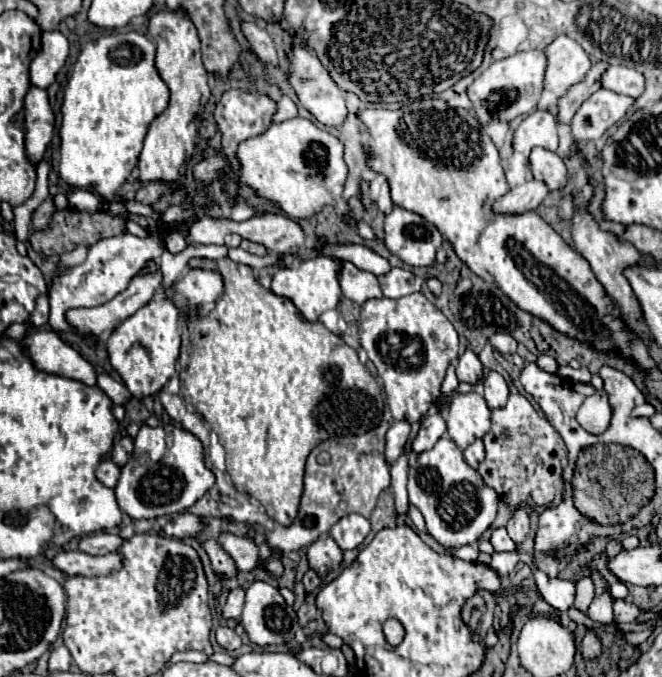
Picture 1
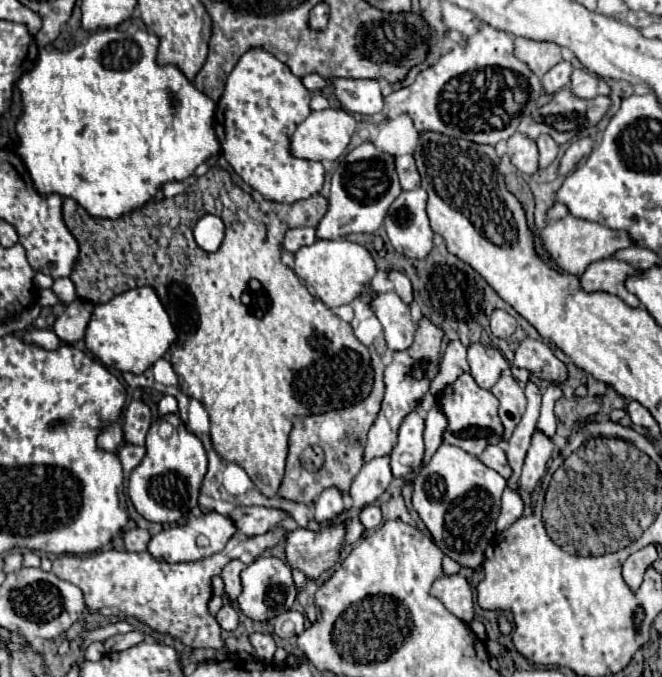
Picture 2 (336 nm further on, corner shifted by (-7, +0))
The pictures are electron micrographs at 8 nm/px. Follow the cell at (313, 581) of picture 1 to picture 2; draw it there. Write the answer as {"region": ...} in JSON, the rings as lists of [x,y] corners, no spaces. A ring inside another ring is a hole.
{"region":[[[353,519],[353,521],[349,523],[349,527],[347,527],[347,533],[345,533],[345,541],[343,541],[343,545],[351,545],[351,543],[355,543],[355,541],[363,535],[363,531],[365,531],[365,527],[361,525],[361,521],[359,521],[359,519]]]}

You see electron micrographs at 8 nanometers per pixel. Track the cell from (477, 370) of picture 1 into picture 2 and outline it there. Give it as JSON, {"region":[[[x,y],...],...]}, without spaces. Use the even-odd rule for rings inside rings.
{"region":[[[451,341],[443,353],[441,359],[441,373],[433,379],[431,385],[431,393],[437,395],[439,391],[443,391],[447,385],[451,385],[453,381],[457,381],[457,377],[461,373],[469,371],[469,363],[467,363],[467,347],[461,341]]]}

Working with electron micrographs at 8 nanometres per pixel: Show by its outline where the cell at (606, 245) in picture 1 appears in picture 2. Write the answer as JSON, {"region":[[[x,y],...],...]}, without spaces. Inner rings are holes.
{"region":[[[605,259],[589,265],[589,269],[581,275],[581,287],[585,291],[607,291],[621,297],[631,307],[641,307],[639,299],[625,287],[625,281],[635,275],[639,275],[639,271],[631,263],[619,259]]]}

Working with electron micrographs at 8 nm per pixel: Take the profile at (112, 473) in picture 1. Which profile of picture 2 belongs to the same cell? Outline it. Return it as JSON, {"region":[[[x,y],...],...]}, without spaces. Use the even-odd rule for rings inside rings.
{"region":[[[125,443],[125,445],[117,451],[117,455],[119,455],[119,461],[121,461],[121,465],[123,465],[123,471],[125,471],[125,473],[131,473],[131,471],[141,463],[141,459],[145,457],[145,447]]]}

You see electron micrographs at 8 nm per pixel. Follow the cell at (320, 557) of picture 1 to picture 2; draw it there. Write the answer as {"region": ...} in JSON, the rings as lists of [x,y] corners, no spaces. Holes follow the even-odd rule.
{"region":[[[325,489],[315,501],[315,521],[325,525],[333,523],[343,513],[343,495],[337,489]]]}

